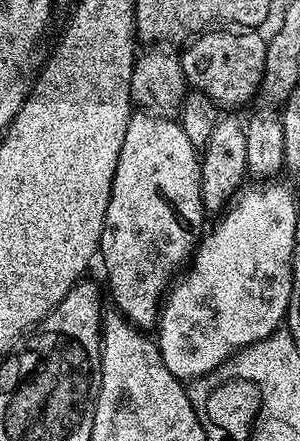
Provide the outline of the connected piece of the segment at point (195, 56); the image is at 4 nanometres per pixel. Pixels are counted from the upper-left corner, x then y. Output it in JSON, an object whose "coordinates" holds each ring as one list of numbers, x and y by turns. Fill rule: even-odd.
{"coordinates":[[216,30,201,31,199,35,197,35,195,39,193,39,193,40,196,40,196,39,197,40,194,41,193,44,190,45,189,48,185,50,185,52,181,51,179,53,180,65,182,66,182,70,184,71,184,79,185,81,187,81,189,85,191,85,193,89,195,89,195,91,205,92,207,96,209,96,210,99,213,100,213,102,215,102,216,105,219,106,221,109,236,110,232,108,242,107,243,104,246,103,247,100,250,99,251,96,255,94,255,92,257,95,257,93,261,91,261,88,264,82,264,66,266,64,266,50,268,49,268,41,267,39,265,39,263,35,260,37,259,35,261,33,256,30,228,30,232,32,212,32,212,31,216,31]]}

